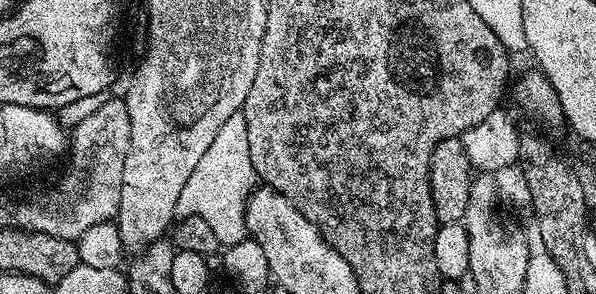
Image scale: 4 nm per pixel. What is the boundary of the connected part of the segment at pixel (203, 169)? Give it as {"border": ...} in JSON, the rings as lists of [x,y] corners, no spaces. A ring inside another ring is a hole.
{"border":[[[239,111],[217,130],[216,138],[201,155],[196,170],[189,175],[176,201],[175,217],[208,222],[208,230],[216,234],[219,245],[227,250],[248,239],[246,203],[258,183],[258,175],[252,166],[252,154],[248,154],[248,126],[244,122],[244,114]]]}

